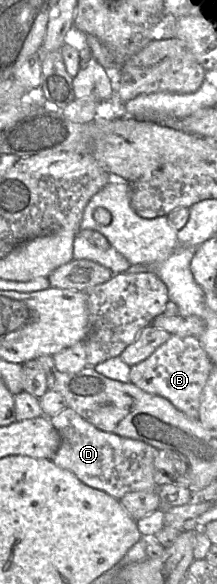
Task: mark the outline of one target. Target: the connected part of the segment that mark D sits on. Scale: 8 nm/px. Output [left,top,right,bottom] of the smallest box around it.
[50,407,158,500]

